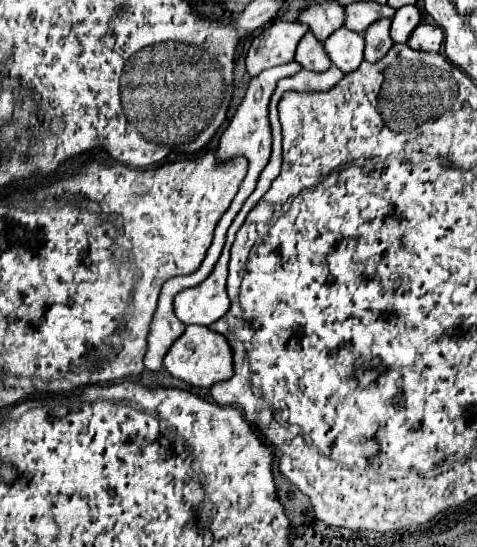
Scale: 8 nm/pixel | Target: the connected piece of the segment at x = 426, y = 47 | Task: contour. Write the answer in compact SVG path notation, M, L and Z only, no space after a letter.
M419 25L411 33L407 45L417 49L417 51L437 53L439 47L441 47L441 41L443 41L443 31L439 27L435 27L435 25Z

